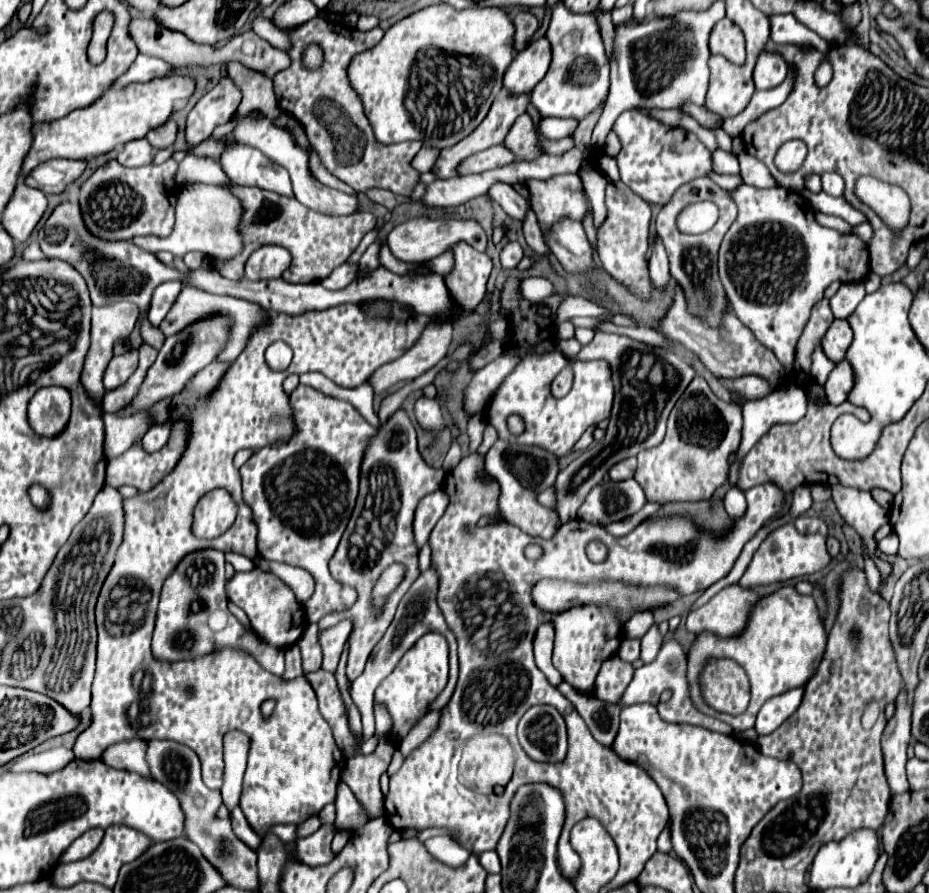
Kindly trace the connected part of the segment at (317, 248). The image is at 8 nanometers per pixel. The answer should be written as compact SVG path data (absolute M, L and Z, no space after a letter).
M238 184L224 186L224 188L234 192L244 206L244 214L242 214L242 222L240 222L240 232L246 240L244 252L226 260L220 266L220 274L230 280L244 278L244 264L254 250L258 250L260 246L266 246L266 244L276 244L276 246L286 248L292 254L292 266L284 274L284 280L288 280L292 284L320 282L320 280L328 278L334 268L344 264L348 260L348 256L358 248L364 234L376 226L376 220L370 212L332 218L332 216L324 216L314 210L308 210L304 204L296 202L296 198L284 198L280 194L268 194L266 190L246 188L246 186L238 186Z

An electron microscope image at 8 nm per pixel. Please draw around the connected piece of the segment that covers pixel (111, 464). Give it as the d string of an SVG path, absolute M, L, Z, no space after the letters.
M176 422L174 428L172 428L172 436L170 436L168 446L164 446L160 452L148 454L148 452L142 450L142 444L132 446L132 450L124 452L122 456L108 460L108 466L106 466L106 484L108 484L108 486L114 486L114 488L128 484L128 486L134 486L134 488L140 490L140 492L150 490L156 482L160 482L166 474L172 472L172 468L176 466L176 462L178 462L178 458L180 458L180 452L184 452L186 440L188 440L186 422Z

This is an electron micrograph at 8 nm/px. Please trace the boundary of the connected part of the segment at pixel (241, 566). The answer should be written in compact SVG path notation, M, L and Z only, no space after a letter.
M226 554L226 560L234 566L236 572L250 572L250 570L256 568L256 564L252 560L248 560L248 558L240 556L240 554Z

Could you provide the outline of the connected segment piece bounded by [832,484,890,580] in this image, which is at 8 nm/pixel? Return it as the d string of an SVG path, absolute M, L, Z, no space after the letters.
M836 484L832 488L832 500L834 500L840 516L860 532L864 546L868 548L872 560L880 568L882 580L886 580L890 574L890 564L876 558L876 554L874 554L876 552L876 540L872 538L872 534L880 528L880 524L888 522L888 512L874 502L870 492L864 492L864 490L852 488L852 486Z

